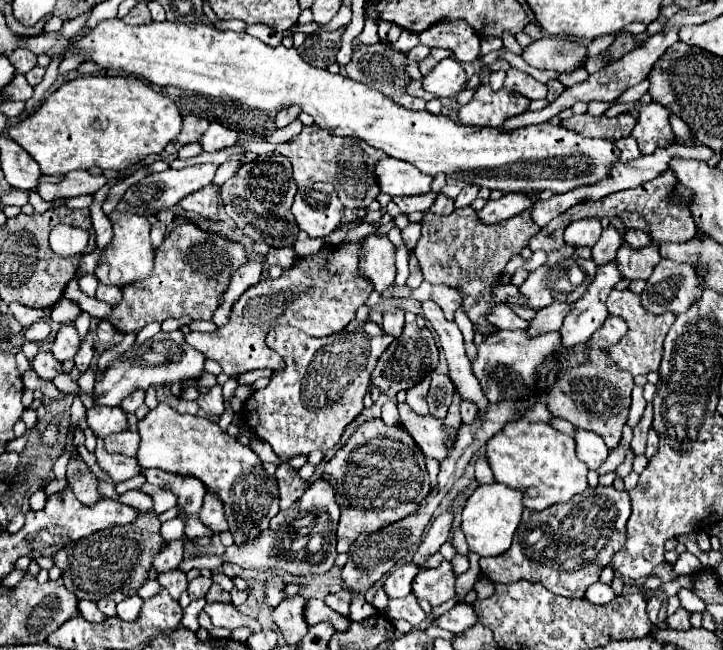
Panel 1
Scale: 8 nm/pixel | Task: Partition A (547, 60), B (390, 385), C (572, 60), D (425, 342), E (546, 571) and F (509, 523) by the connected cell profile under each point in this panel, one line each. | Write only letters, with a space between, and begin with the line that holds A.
A C
B D
E
F

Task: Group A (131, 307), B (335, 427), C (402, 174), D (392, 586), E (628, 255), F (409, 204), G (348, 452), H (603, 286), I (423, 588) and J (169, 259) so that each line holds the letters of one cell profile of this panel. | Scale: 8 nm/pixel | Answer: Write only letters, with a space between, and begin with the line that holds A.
A J
B
C
D
E
F
G
H
I

